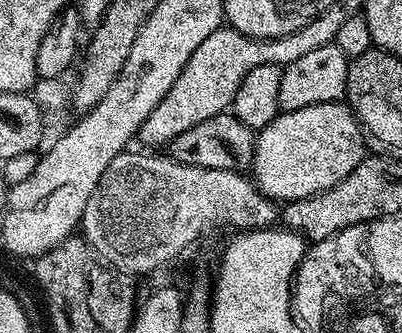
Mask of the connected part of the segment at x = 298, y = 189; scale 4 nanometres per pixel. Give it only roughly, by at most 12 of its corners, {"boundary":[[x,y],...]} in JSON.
{"boundary":[[341,101],[278,113],[251,177],[284,203],[335,187],[366,156]]}

